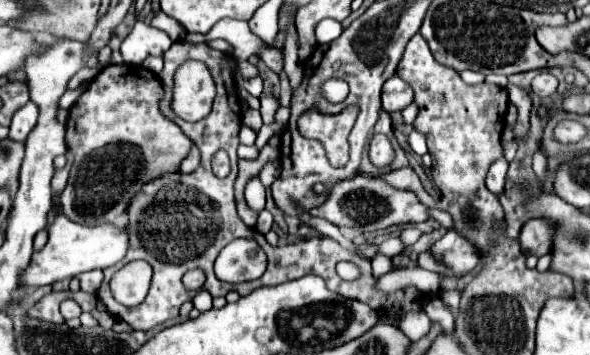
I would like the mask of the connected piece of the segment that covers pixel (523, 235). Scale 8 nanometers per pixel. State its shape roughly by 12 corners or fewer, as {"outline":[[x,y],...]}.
{"outline":[[527,220],[519,232],[525,256],[549,254],[553,226]]}

